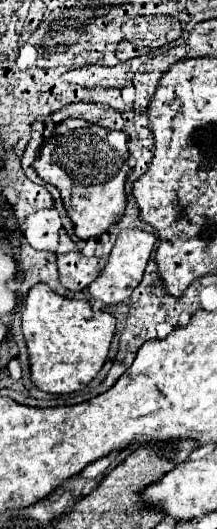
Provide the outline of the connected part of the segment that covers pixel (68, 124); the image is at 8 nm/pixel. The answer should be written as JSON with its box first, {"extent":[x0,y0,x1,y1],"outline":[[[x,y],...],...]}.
{"extent":[33,118,129,240],"outline":[[[67,118],[57,124],[53,136],[41,146],[33,168],[41,180],[53,184],[61,192],[67,216],[73,220],[79,240],[105,234],[123,216],[127,196],[125,180],[129,174],[127,134],[107,130],[87,120]]]}

